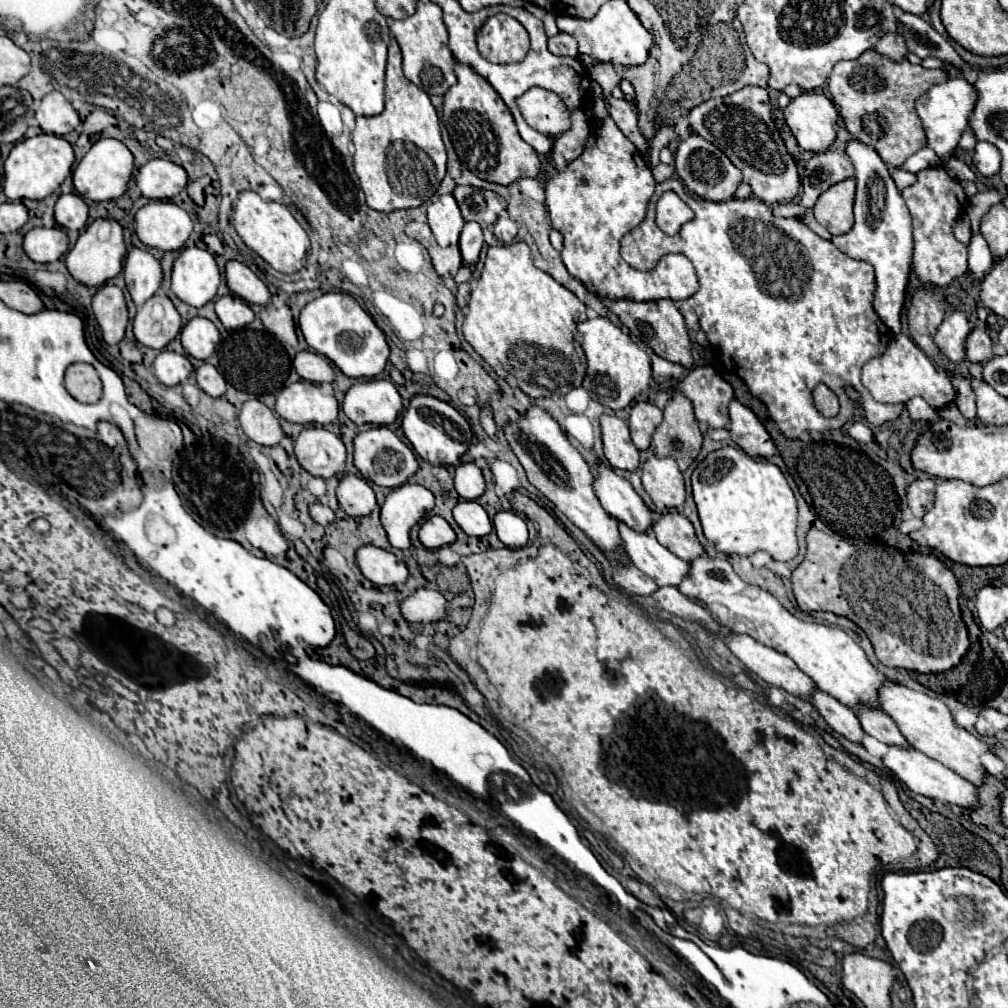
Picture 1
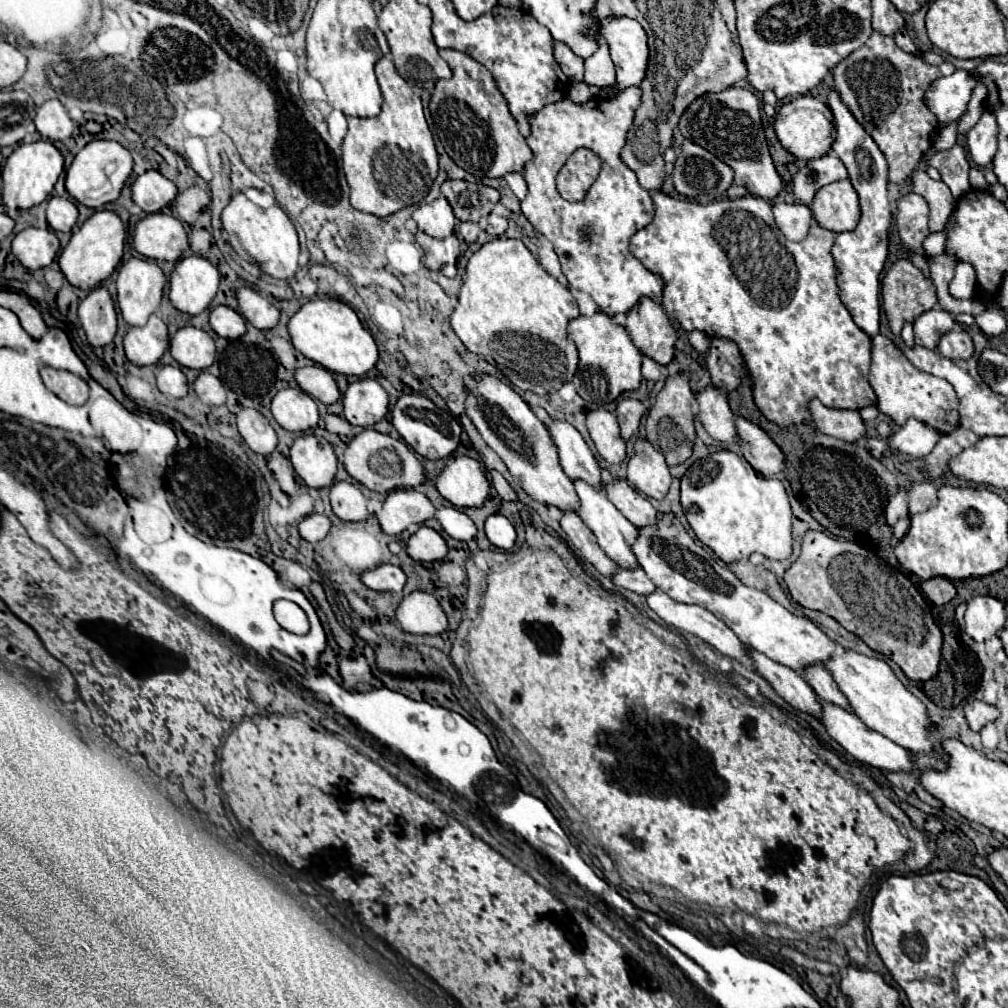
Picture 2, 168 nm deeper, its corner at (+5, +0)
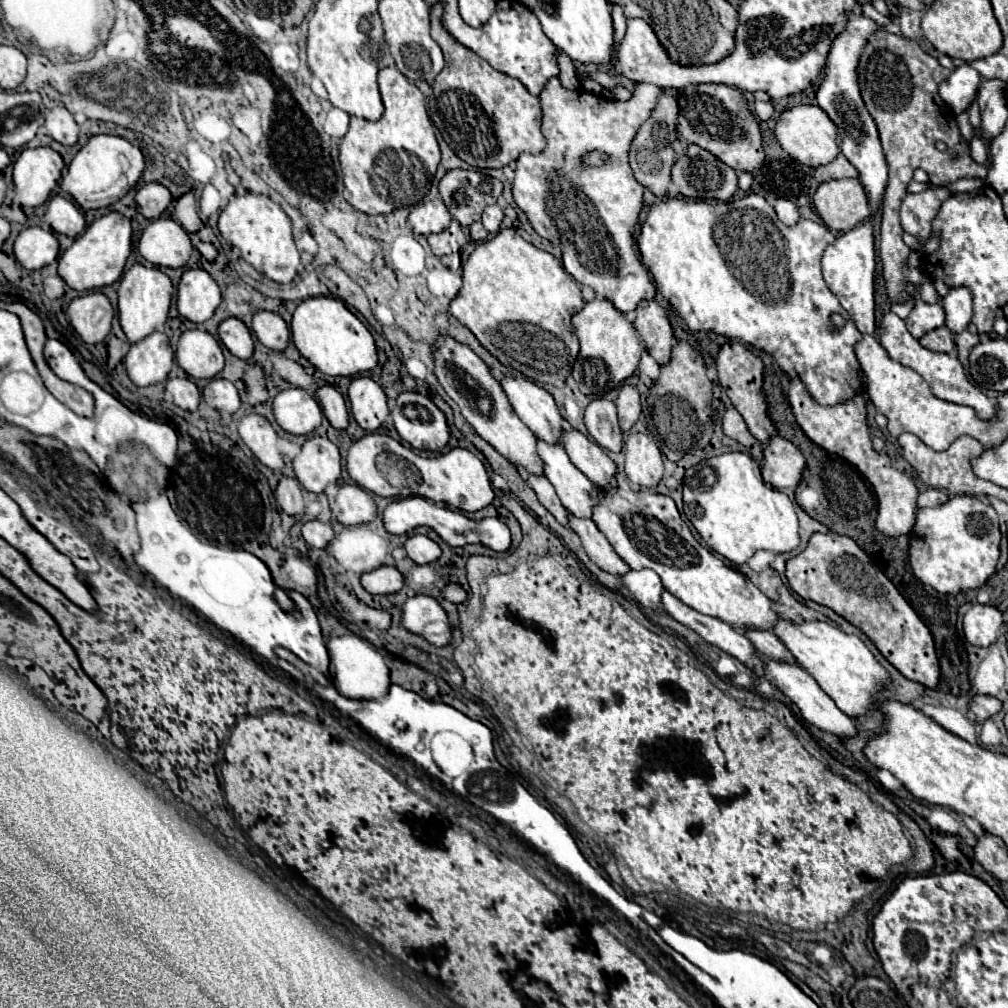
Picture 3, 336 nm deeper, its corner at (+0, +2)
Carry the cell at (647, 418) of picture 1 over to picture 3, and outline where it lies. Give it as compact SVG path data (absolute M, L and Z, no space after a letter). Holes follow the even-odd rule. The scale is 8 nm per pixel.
M624 384L620 388L620 392L618 392L616 406L618 406L618 422L620 422L620 428L624 432L628 432L636 424L636 420L638 420L638 416L642 412L638 390L634 386L630 386L630 384Z

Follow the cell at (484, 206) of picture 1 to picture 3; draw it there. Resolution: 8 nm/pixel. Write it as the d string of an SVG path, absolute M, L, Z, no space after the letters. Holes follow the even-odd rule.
M456 168L456 170L448 170L446 174L444 174L444 178L440 180L440 184L438 184L438 190L440 190L440 196L442 196L442 200L444 200L444 204L446 204L446 208L448 208L448 212L452 214L452 218L456 218L462 226L470 226L472 222L478 222L480 220L480 214L482 214L482 210L488 206L488 200L492 200L494 202L494 198L490 196L488 198L488 190L486 188L482 188L486 178L480 174L480 172L476 172L476 170L460 170L460 168Z

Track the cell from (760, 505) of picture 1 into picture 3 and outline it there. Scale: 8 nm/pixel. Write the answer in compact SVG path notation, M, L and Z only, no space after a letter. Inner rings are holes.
M744 452L704 460L684 476L684 514L700 538L732 564L746 564L754 552L792 552L798 544L798 517L792 500L766 484L758 462Z

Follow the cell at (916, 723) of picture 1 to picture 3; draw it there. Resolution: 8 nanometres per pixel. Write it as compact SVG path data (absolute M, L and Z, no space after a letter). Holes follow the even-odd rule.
M778 618L774 636L788 648L796 662L818 682L818 686L834 700L834 704L848 716L864 714L868 706L876 702L876 694L882 686L890 684L888 672L878 664L872 652L858 640L858 636L844 634L840 628L820 620L784 620Z

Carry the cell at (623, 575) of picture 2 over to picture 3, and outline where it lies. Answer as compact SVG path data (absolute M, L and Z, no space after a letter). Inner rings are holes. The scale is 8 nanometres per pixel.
M568 512L568 526L580 536L588 558L602 570L610 574L622 574L630 570L630 566L612 550L608 540L602 536L602 532L598 532L596 524L590 518L578 518Z

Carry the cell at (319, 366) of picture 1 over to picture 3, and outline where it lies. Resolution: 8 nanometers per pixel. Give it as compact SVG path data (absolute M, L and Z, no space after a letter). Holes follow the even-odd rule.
M322 386L322 388L318 388L316 396L318 396L320 406L324 410L324 416L328 418L332 428L346 430L346 426L348 426L348 410L346 410L344 398L340 396L340 392L334 386Z

